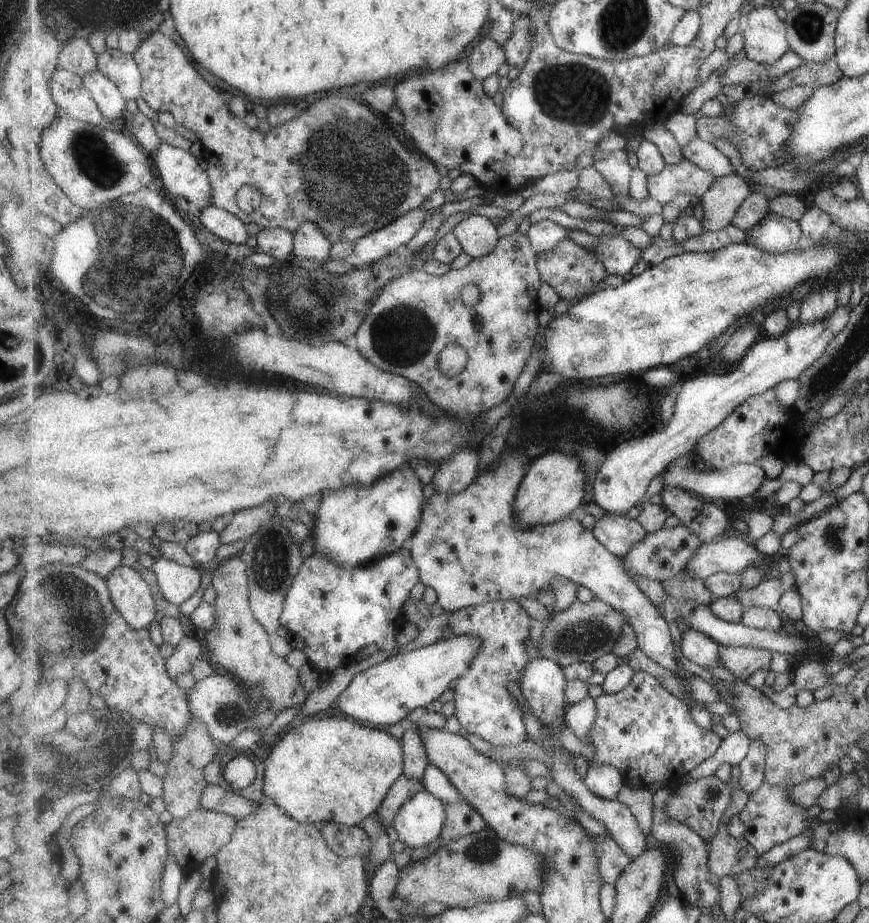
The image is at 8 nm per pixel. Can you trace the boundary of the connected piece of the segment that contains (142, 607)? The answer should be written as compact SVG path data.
M118 567L106 579L114 606L133 630L148 629L157 617L155 596L136 567Z

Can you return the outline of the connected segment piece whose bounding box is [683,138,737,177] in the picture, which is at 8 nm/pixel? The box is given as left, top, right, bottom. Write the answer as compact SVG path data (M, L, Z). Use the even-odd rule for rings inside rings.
M695 138L687 146L683 146L683 154L685 159L691 160L703 170L710 171L715 177L725 177L737 172L729 156L725 156L719 148L701 138Z

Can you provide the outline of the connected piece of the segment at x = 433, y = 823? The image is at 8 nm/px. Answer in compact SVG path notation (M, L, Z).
M422 791L399 810L394 829L398 839L412 850L442 838L446 821L446 804L435 794Z

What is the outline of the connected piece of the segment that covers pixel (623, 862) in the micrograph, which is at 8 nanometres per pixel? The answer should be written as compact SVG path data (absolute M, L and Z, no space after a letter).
M606 828L604 836L594 836L597 846L595 854L598 856L600 874L604 882L615 885L625 868L634 860L619 846L611 830Z

